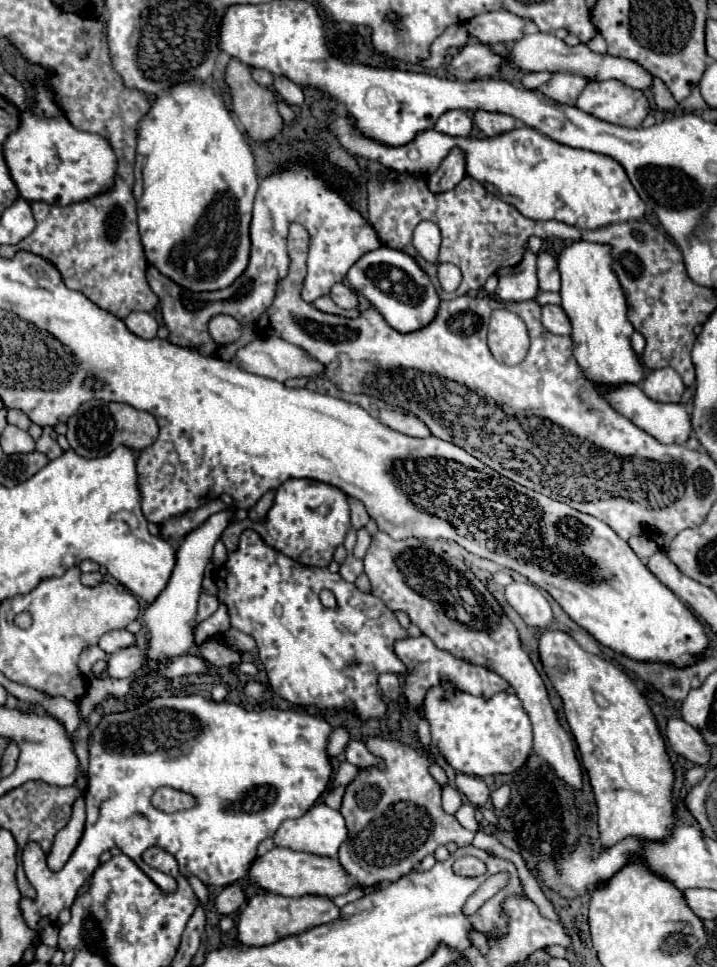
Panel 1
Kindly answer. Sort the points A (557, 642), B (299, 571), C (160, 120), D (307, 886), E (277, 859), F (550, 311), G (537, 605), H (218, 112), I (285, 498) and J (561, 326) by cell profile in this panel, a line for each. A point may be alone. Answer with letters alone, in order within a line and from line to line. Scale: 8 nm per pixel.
A
B
C H
D E
F J
G
I

